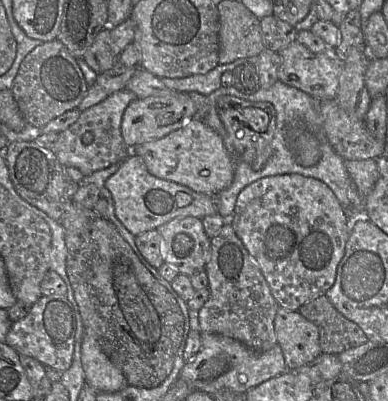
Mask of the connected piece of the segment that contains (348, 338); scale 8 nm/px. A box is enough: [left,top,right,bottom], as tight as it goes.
[298,295,368,355]

